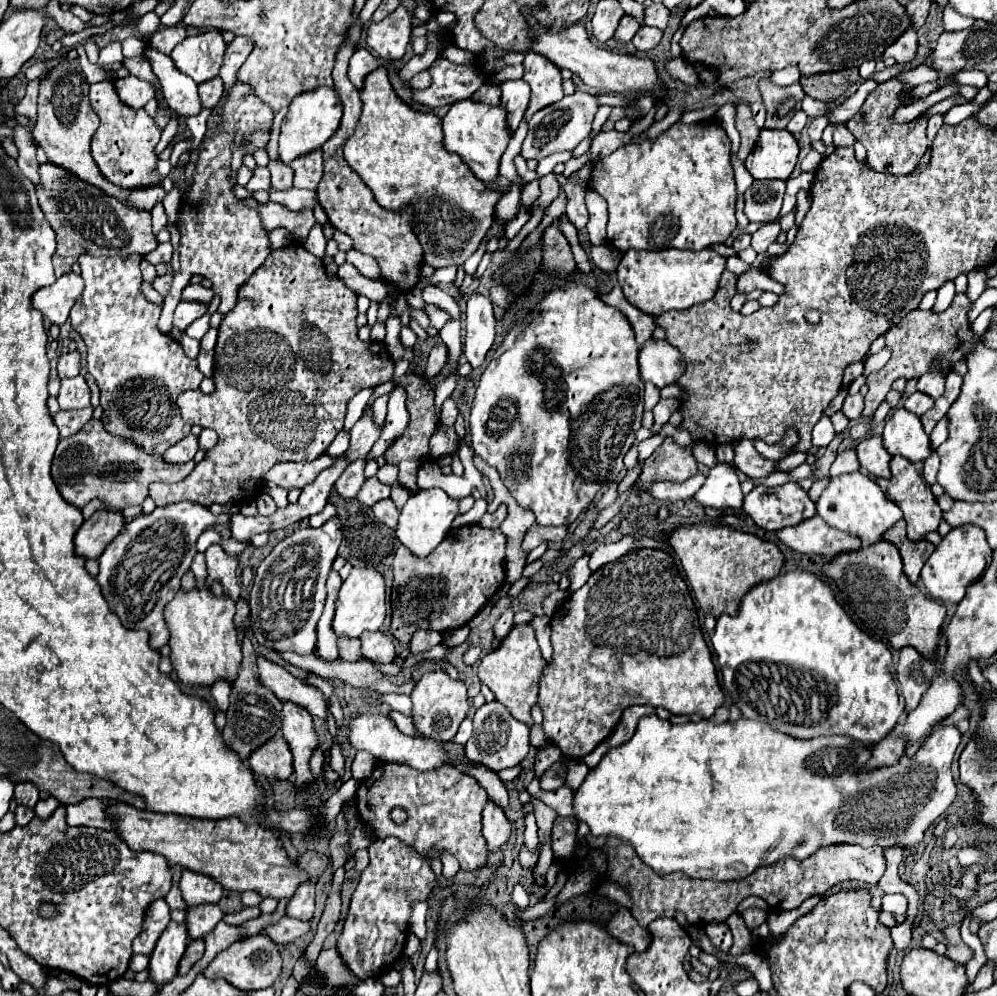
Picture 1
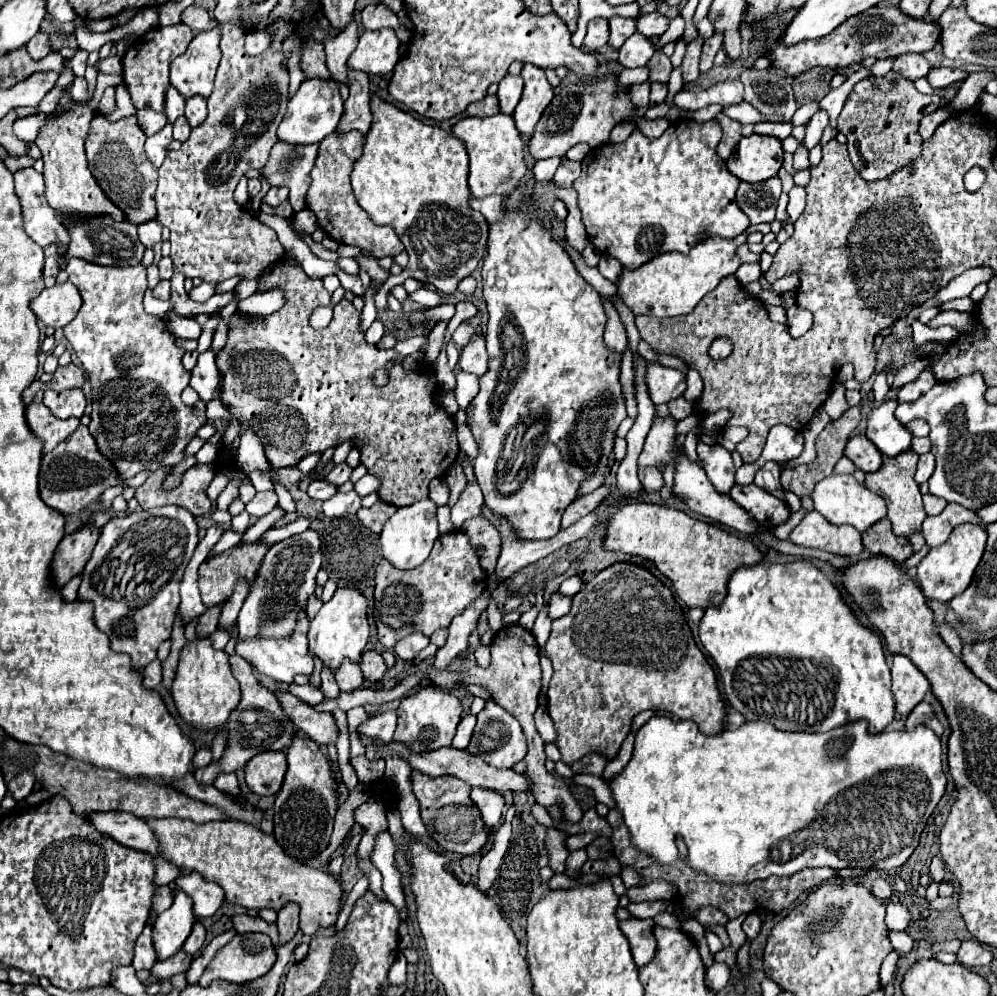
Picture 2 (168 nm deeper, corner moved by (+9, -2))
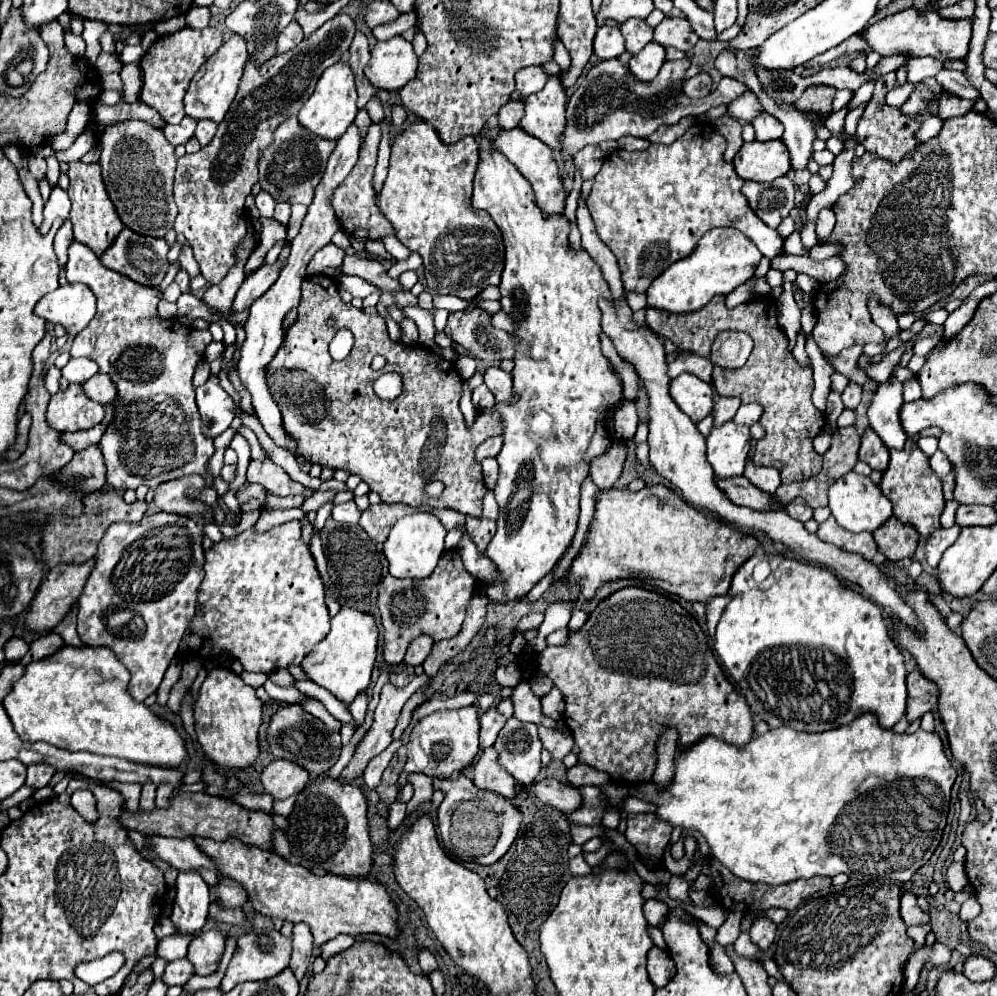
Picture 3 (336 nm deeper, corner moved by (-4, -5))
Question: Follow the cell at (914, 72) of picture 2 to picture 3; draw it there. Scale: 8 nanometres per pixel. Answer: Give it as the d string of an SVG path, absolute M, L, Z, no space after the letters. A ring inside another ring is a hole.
M941 68L935 74L935 80L951 94L957 94L959 98L967 98L967 100L975 100L979 96L979 92L969 84L969 80L965 78L963 72L959 70L951 70L951 68Z

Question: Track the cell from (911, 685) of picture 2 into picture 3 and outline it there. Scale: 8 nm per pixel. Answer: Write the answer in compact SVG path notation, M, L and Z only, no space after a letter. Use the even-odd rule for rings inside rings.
M919 668L907 674L907 692L909 692L909 698L907 698L907 720L909 722L929 712L937 704L937 698L939 698L937 684L925 678Z

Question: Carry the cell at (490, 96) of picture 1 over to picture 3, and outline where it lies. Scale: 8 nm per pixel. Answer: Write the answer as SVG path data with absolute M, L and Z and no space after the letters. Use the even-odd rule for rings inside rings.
M509 100L505 106L501 106L501 110L497 114L499 126L505 130L519 126L519 120L523 118L523 108L525 108L525 102L521 102L521 100Z

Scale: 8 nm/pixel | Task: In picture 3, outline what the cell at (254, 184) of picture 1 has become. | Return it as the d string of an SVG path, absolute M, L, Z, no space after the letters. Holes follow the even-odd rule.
M261 190L261 192L257 194L257 198L255 198L255 204L257 204L261 216L263 216L263 218L269 218L269 216L273 214L273 208L275 208L277 202L275 202L275 198L273 198L271 194L265 194L265 190Z

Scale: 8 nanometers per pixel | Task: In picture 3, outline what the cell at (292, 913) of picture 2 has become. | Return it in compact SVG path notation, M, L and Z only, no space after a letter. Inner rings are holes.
M303 922L295 924L291 940L293 940L293 954L289 968L293 970L297 980L301 980L313 960L313 936L309 932L309 926L305 926Z

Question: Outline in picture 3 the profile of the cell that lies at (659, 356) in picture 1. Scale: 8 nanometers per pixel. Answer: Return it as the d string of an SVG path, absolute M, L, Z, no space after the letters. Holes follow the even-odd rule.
M679 374L671 380L669 394L695 424L699 424L713 408L711 384L699 380L695 374Z

